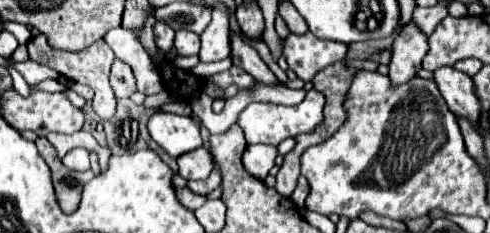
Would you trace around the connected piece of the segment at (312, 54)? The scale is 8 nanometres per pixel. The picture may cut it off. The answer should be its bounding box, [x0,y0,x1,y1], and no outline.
[284,34,348,80]

